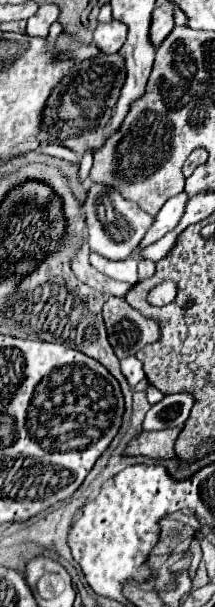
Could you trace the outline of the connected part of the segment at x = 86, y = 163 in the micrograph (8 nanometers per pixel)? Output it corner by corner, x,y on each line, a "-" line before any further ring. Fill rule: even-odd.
88,150
82,157
80,162
79,179
85,181
93,164
93,152

